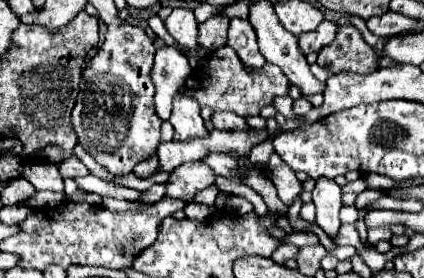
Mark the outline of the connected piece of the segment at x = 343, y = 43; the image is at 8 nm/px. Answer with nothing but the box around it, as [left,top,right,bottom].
[316,24,380,74]

